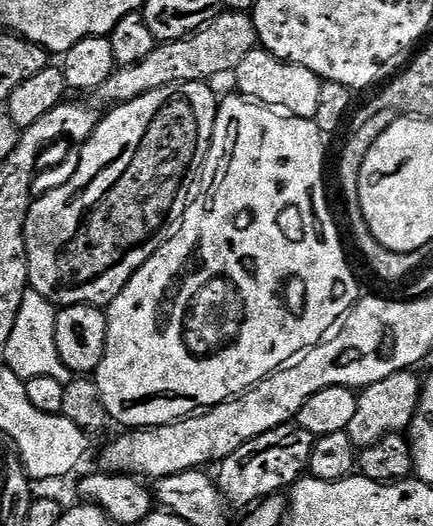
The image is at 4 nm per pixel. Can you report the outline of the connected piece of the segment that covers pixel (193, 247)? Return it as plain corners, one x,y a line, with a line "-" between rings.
240,93
232,94
218,102
215,129
209,142
209,151
205,155
209,159
209,167
204,167
205,187
201,187
201,199
193,203
193,211
189,211
185,227
160,254
155,253
146,258
145,264
133,274
128,285
113,298
107,308
109,336
105,356
95,372
95,382
110,420
114,424
122,423
125,429
174,423
177,419
194,414
198,409
208,409
234,395
242,395
260,379
266,379
279,365
283,365
287,357
318,342
330,330
329,319
333,325
340,324
359,298
357,279
349,268
349,259
345,256
337,223
325,200
325,147
321,144
321,130
311,119
295,119
263,103
255,103

